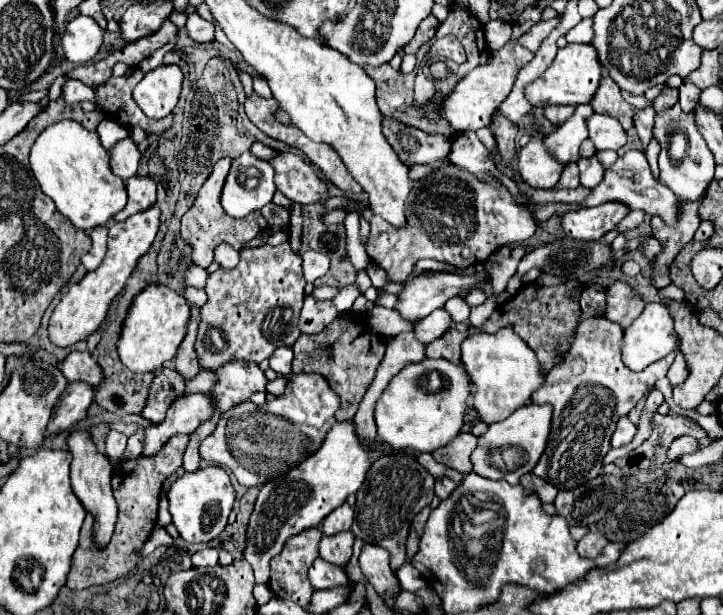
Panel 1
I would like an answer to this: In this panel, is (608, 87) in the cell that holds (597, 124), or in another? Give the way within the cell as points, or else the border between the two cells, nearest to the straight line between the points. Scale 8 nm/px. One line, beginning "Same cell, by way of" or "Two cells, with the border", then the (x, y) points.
Two cells, with the border (595, 113), (613, 116), (617, 121), (620, 121), (620, 124), (622, 124), (624, 130), (627, 131)

